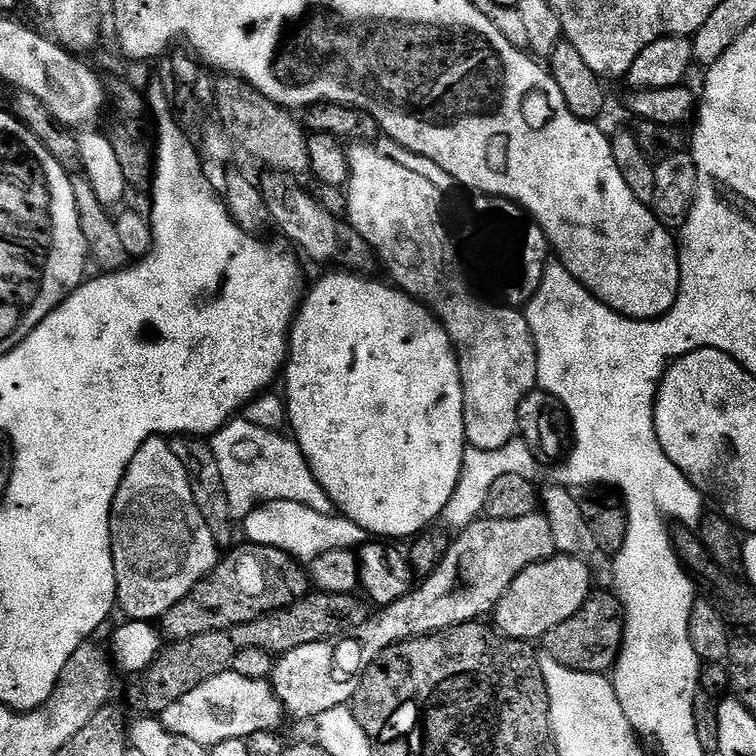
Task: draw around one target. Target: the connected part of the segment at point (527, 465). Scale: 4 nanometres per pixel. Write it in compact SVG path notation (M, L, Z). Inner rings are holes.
M514 438L504 448L492 451L465 447L458 486L454 486L454 494L450 494L450 502L446 502L444 507L443 527L456 528L455 530L470 527L483 513L486 497L490 494L490 487L494 486L495 479L502 478L503 474L522 474L522 478L535 481L536 468L538 469L538 461L532 457L532 452L522 438Z

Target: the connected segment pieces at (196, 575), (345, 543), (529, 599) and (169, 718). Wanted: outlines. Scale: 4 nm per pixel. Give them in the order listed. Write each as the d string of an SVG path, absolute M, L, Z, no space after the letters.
M152 436L141 446L138 454L134 454L118 486L118 494L114 494L110 538L116 575L116 604L129 621L159 621L166 610L170 610L170 606L189 596L196 583L216 567L216 539L214 534L210 534L210 526L206 526L206 518L202 518L202 510L194 506L190 478L167 439Z
M261 506L255 508L249 516L243 517L247 543L261 544L264 548L277 548L290 554L295 560L307 562L326 554L326 550L339 548L359 549L369 539L369 532L358 522L343 514L318 514L318 510L299 506Z
M556 554L528 565L493 605L495 629L514 640L534 642L543 639L559 622L573 617L591 595L592 576L587 564L581 557Z
M229 670L202 682L202 686L174 702L174 706L162 713L162 723L174 734L211 746L223 740L243 740L255 732L279 729L280 719L285 719L285 716L284 708L268 680L242 678L242 674Z

